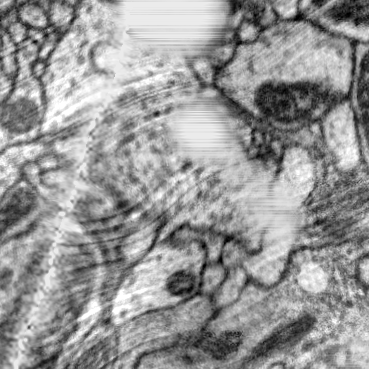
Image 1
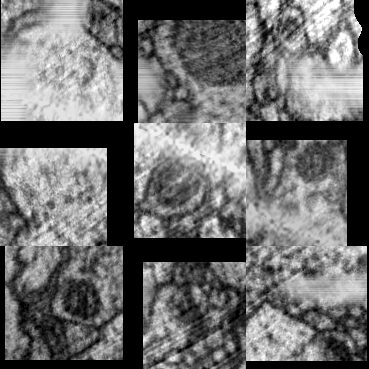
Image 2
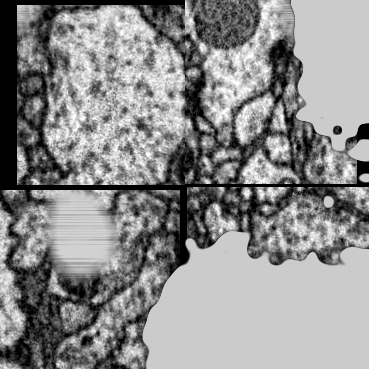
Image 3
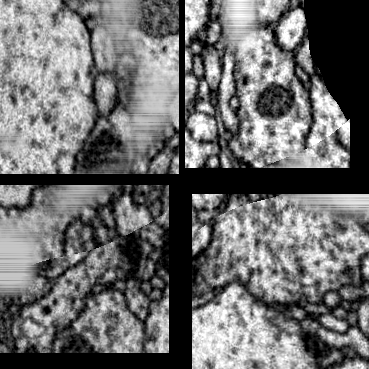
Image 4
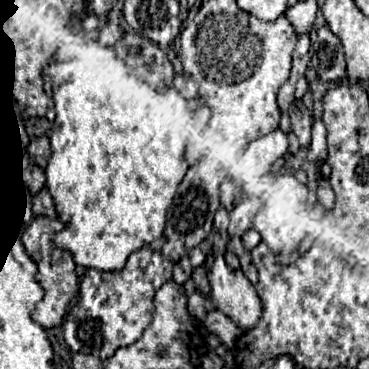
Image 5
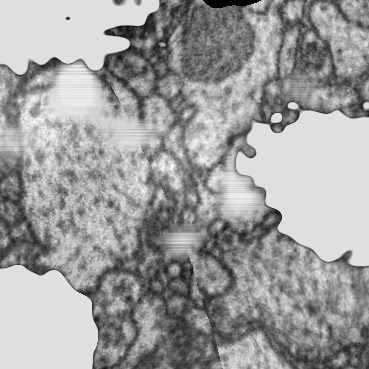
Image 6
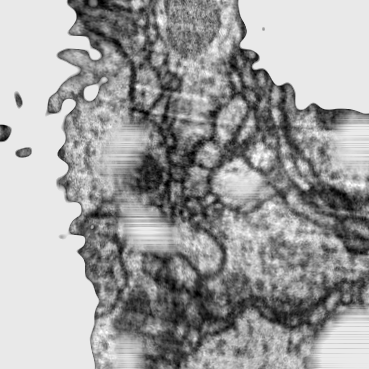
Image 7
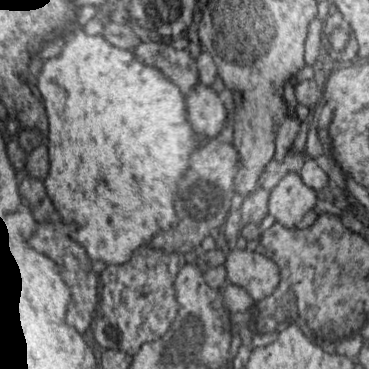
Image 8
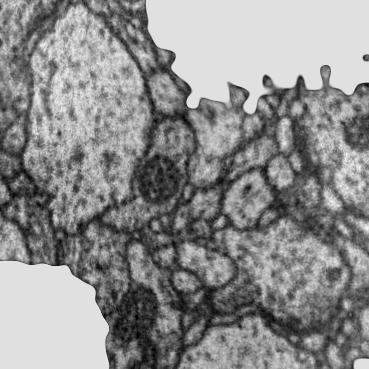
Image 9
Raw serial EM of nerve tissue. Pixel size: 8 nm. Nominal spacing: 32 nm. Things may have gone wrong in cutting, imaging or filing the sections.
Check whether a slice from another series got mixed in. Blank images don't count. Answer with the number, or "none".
1

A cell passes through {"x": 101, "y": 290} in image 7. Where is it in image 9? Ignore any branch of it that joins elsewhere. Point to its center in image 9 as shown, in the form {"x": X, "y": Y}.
{"x": 94, "y": 274}

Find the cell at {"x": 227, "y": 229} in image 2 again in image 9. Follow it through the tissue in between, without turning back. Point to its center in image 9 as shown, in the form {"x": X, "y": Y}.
{"x": 213, "y": 269}

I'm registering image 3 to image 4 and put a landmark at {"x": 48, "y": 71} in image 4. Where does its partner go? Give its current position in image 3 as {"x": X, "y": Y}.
{"x": 142, "y": 91}

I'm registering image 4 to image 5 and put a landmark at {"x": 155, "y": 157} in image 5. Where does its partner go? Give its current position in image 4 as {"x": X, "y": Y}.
{"x": 65, "y": 96}

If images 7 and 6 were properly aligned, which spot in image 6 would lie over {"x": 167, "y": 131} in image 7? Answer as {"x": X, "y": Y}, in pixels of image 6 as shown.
{"x": 184, "y": 156}

